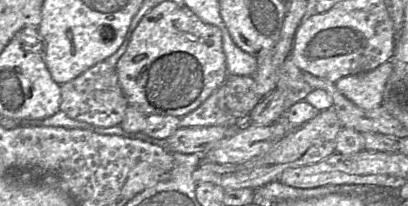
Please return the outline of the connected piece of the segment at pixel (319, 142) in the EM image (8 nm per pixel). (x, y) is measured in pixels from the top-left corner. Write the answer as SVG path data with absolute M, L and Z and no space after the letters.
M334 108L317 111L312 119L291 130L261 156L244 163L219 164L203 161L194 171L193 180L196 185L210 182L224 189L258 189L268 183L278 181L280 175L287 169L318 163L335 153L336 136L341 127Z

